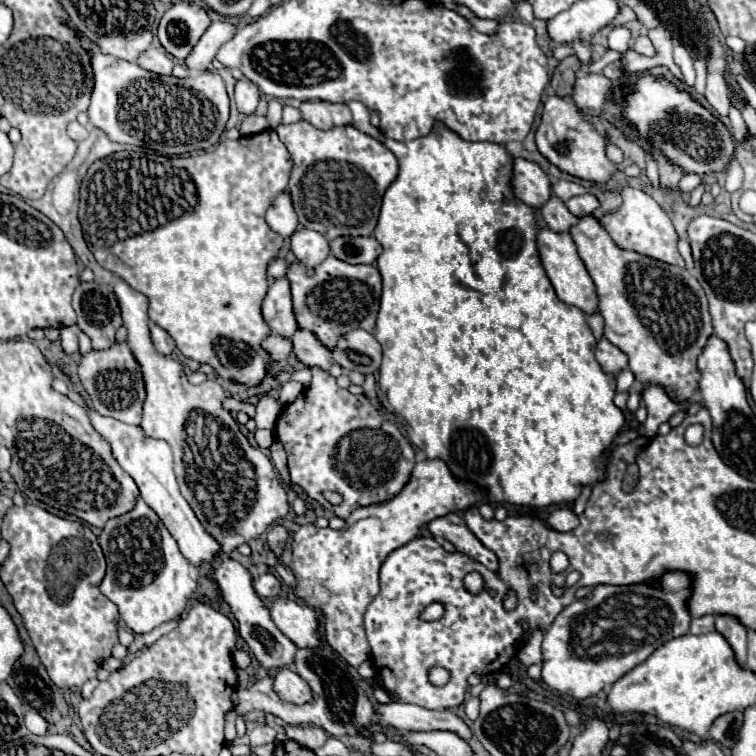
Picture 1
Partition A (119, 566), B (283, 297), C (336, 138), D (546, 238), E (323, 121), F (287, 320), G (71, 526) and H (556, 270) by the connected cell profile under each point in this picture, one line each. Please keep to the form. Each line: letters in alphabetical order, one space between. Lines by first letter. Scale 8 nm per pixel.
A
B F
C
D H
E
G

